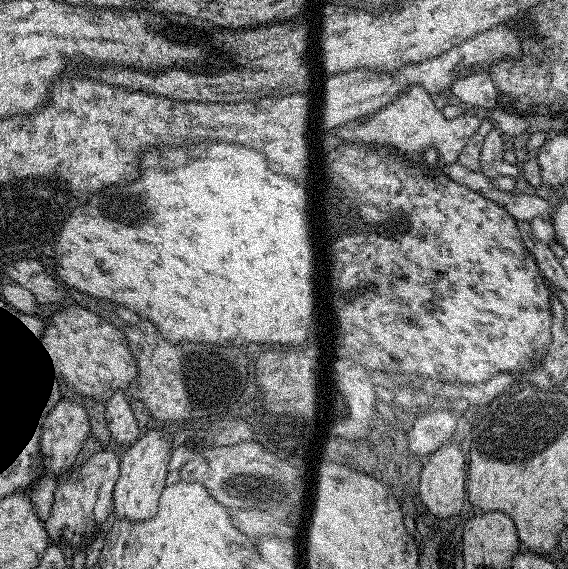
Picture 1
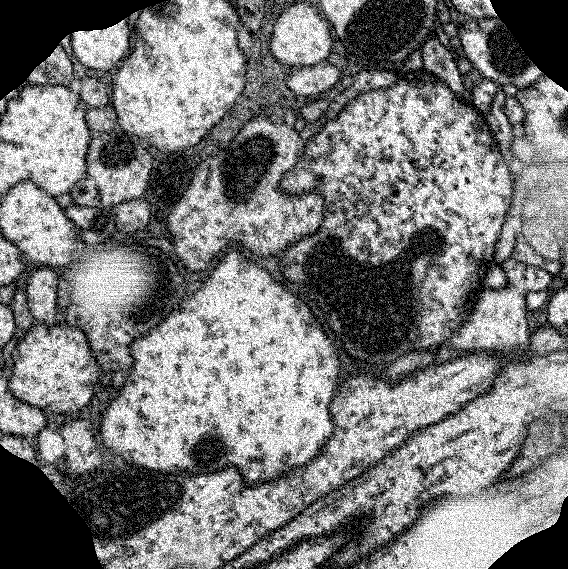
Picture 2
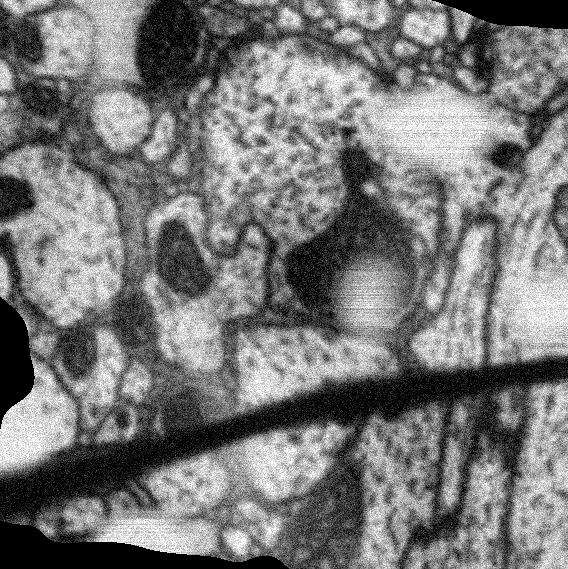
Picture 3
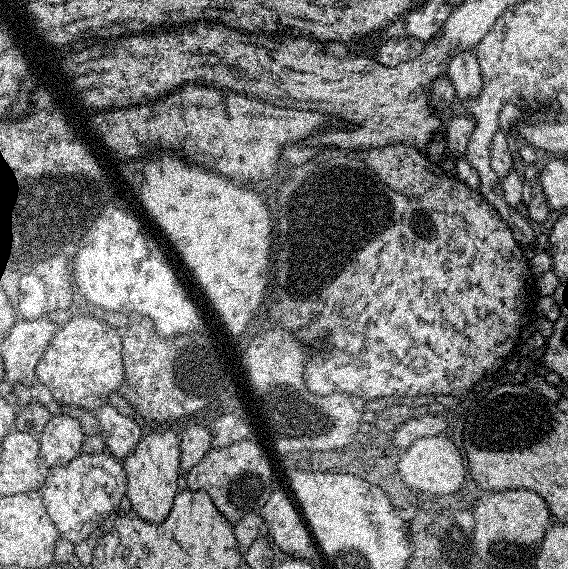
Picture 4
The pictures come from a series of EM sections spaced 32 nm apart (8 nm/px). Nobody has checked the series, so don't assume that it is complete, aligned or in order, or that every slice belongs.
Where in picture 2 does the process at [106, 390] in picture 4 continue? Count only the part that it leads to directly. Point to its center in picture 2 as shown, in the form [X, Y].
[55, 367]

